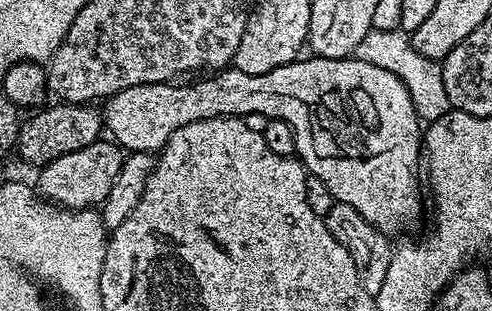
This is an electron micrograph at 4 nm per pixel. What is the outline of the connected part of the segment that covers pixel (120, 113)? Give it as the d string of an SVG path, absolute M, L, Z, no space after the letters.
M356 56L308 57L271 68L271 72L262 74L226 68L180 84L156 82L123 88L123 92L115 92L104 99L104 129L108 137L126 152L157 152L172 134L187 124L212 118L244 119L251 112L263 113L269 119L278 118L291 124L295 132L296 157L304 162L312 177L327 184L327 192L331 192L334 202L351 204L351 208L355 208L367 224L387 236L393 236L397 229L405 230L415 225L421 218L421 194L423 198L422 183L421 186L417 183L417 170L419 174L423 166L423 123L417 116L405 82L387 72L387 68L375 68L375 64L367 64Z

